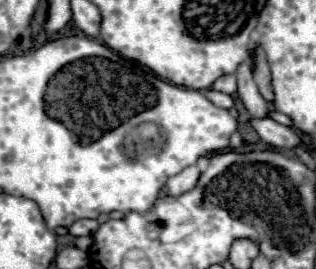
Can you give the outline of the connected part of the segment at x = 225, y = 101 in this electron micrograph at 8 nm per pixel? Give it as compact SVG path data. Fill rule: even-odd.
M205 90L203 92L215 106L219 106L219 108L233 108L233 98L231 96L227 96L227 94L223 94L223 92L215 92L215 90Z

